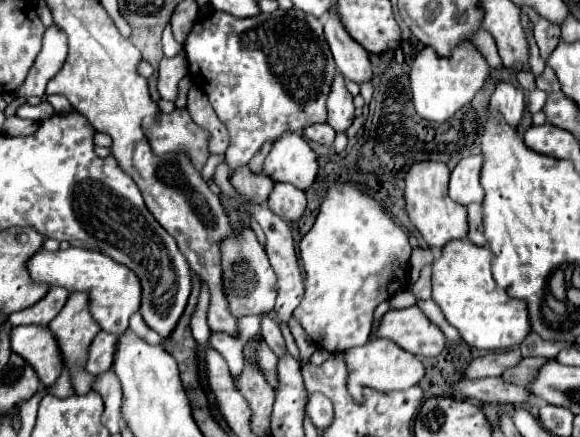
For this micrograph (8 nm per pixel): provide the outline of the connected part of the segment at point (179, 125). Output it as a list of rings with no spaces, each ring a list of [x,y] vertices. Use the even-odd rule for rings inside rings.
[[[175,109],[171,115],[161,115],[159,121],[145,121],[147,139],[157,155],[185,151],[193,165],[201,171],[207,157],[207,131],[201,129],[187,109]]]

